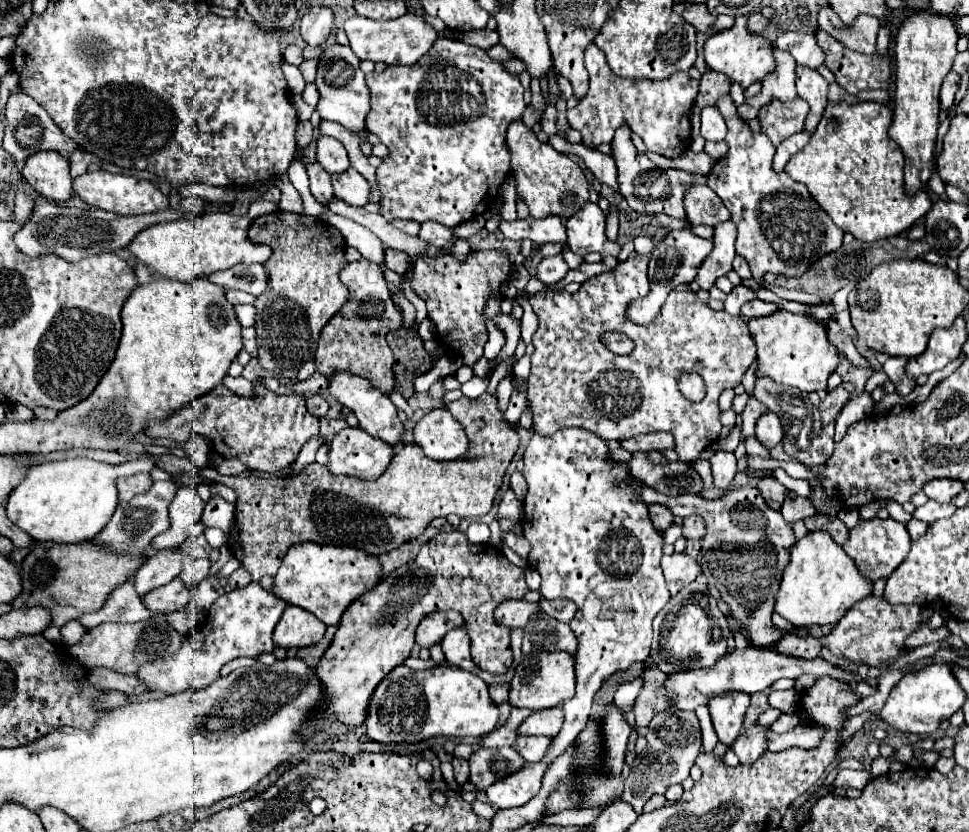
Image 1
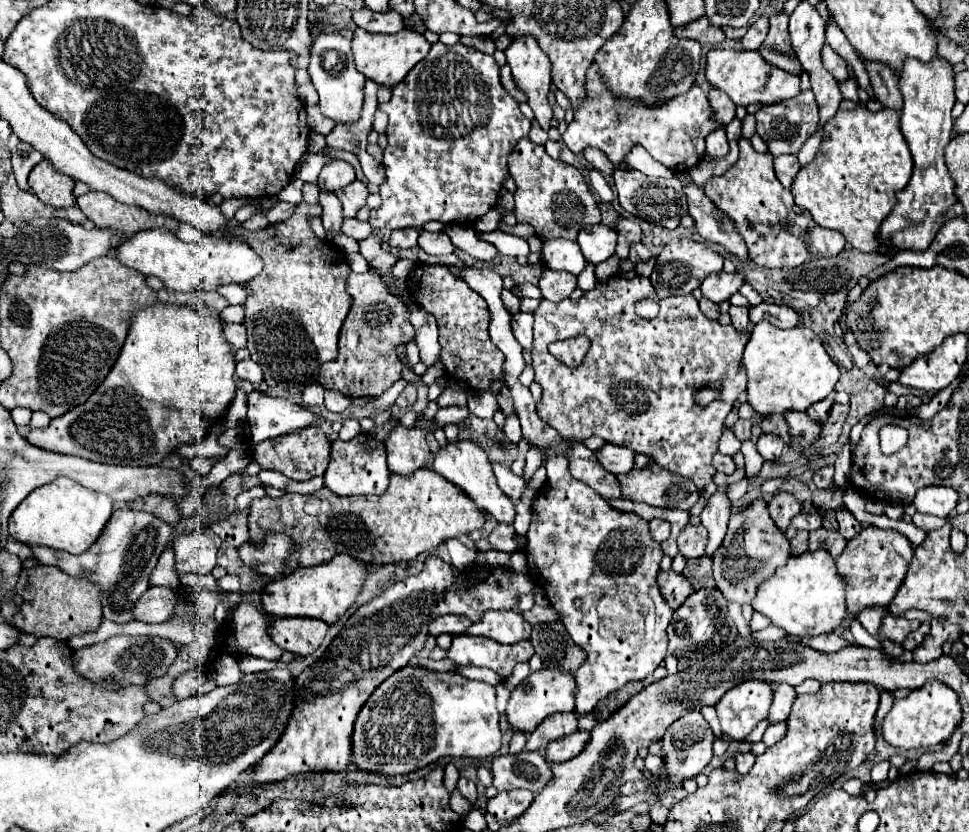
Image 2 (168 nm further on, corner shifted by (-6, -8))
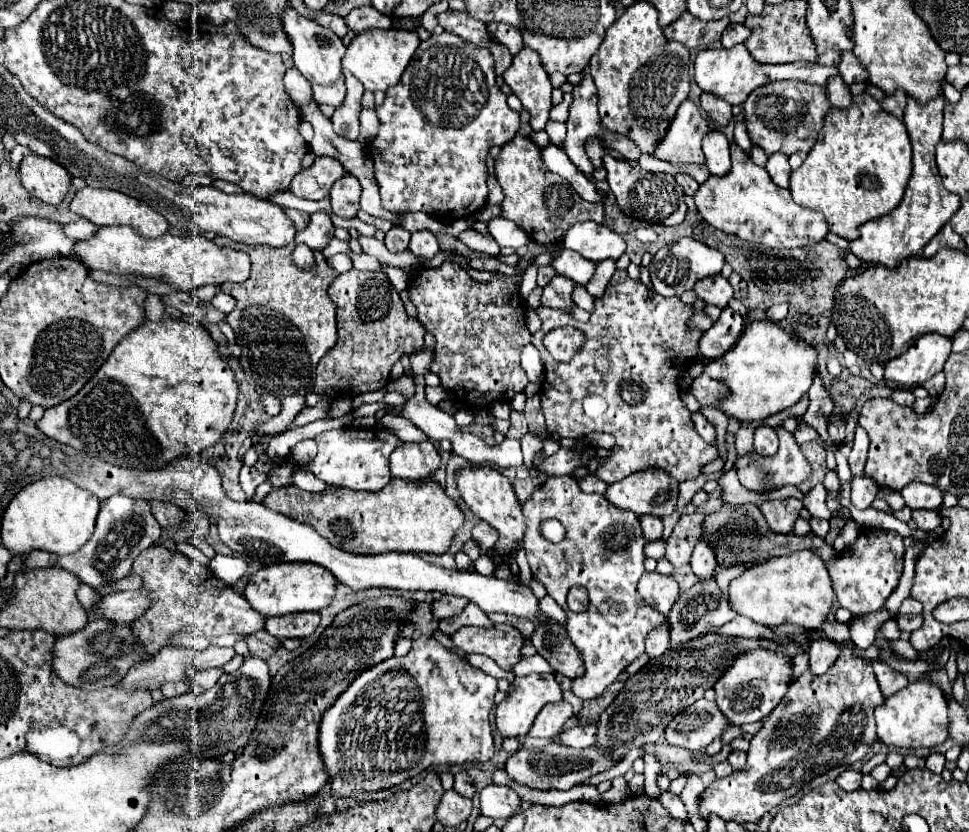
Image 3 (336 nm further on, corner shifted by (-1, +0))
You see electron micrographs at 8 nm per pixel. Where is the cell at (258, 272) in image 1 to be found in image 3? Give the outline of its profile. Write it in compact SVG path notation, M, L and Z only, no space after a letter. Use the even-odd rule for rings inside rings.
M205 285L205 287L195 289L193 295L195 295L199 301L211 301L211 299L217 295L217 291L219 291L219 287L215 287L215 285Z

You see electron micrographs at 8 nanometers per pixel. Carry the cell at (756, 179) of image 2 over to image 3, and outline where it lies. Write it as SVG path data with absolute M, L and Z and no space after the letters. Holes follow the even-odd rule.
M731 141L731 161L733 167L727 175L711 175L697 191L695 205L701 217L719 231L737 235L743 241L767 245L771 249L793 249L793 247L813 247L823 241L829 233L827 221L821 213L795 205L789 189L777 187L767 169L751 161L751 157Z

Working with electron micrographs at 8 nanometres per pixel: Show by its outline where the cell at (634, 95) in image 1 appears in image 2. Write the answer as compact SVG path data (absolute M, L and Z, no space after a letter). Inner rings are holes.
M592 65L586 73L586 99L574 109L574 119L568 123L562 141L572 153L582 153L586 147L598 147L616 167L624 163L634 145L642 145L654 161L668 169L688 171L706 155L704 139L716 127L720 125L712 121L712 109L698 85L662 107L646 107L632 99L616 99L604 85L598 67Z

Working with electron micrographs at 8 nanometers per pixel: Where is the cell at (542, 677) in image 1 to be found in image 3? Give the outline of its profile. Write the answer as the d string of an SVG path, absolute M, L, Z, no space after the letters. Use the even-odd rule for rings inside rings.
M531 673L525 677L515 677L515 681L511 683L505 699L497 705L497 729L501 731L503 737L525 737L533 725L533 719L537 717L537 713L551 701L561 701L563 699L563 691L559 681L555 679L555 675L539 675L539 673Z

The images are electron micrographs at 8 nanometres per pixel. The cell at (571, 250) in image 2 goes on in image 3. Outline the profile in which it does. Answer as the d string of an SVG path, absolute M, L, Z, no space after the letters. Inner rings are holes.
M561 249L559 253L553 255L551 267L565 277L571 277L575 283L585 285L593 273L595 273L595 263L587 261L583 255L571 251L571 249Z

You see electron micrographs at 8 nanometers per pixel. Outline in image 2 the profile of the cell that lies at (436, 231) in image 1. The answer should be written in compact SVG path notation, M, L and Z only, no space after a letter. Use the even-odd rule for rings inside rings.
M420 231L418 247L422 251L426 251L428 255L450 255L450 253L454 253L454 245L450 243L448 235L444 235L444 233Z

